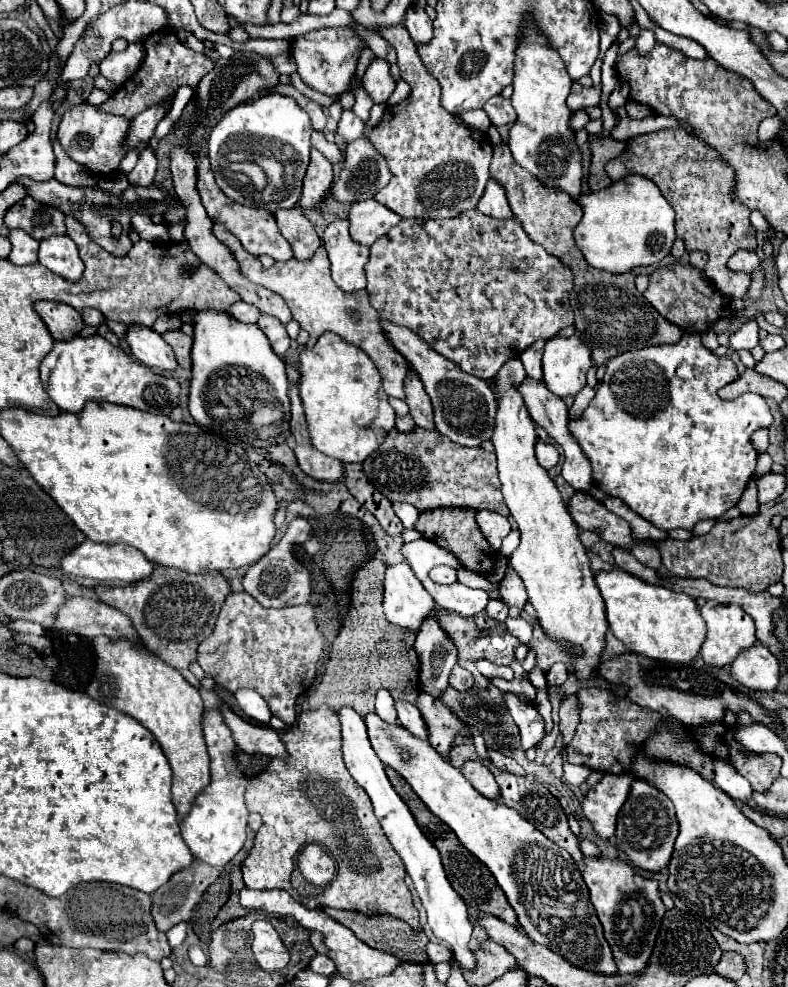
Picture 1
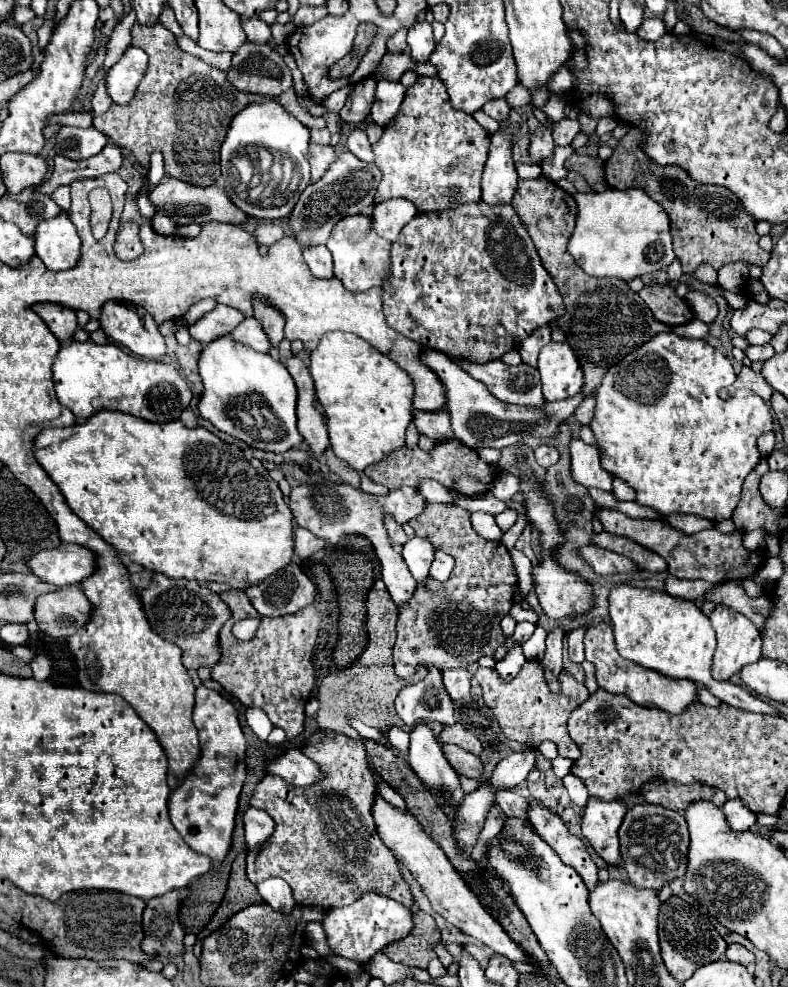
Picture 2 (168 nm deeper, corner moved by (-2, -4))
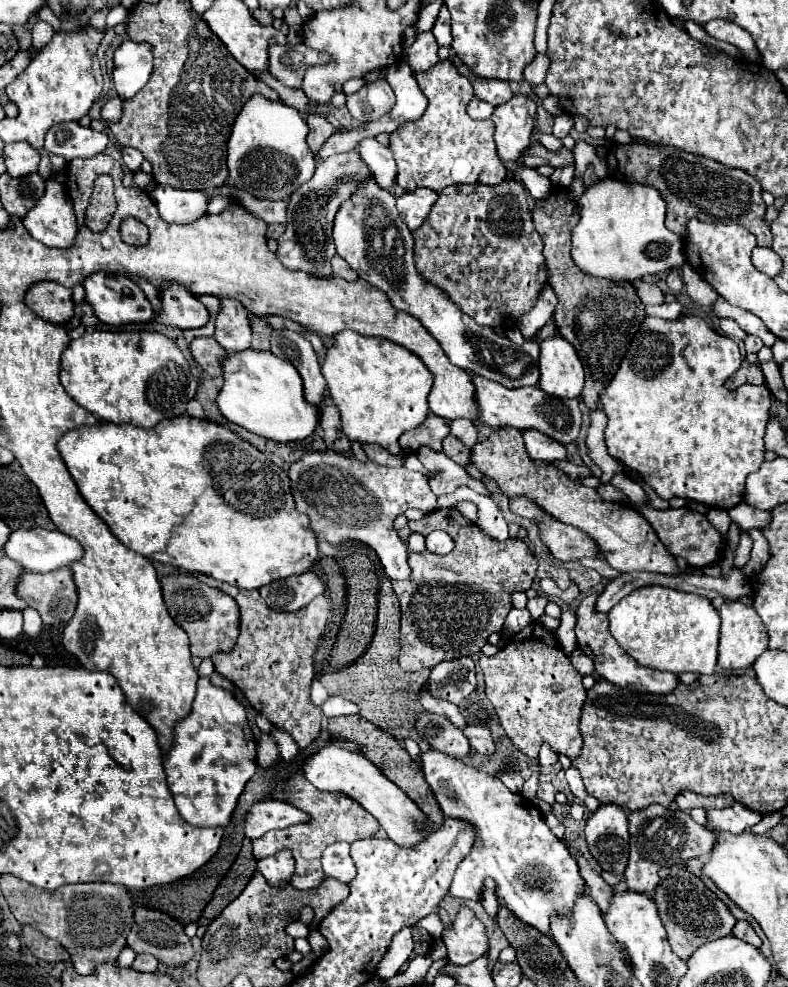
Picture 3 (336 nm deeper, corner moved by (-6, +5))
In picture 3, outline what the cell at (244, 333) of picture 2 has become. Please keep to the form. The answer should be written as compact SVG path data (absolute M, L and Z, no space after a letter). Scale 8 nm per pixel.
M220 297L220 311L216 317L214 337L228 353L248 349L252 343L250 311L236 299Z

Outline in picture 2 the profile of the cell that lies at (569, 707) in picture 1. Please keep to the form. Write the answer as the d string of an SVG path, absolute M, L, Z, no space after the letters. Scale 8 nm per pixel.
M526 660L524 666L520 668L520 672L510 682L502 680L494 668L478 668L476 680L480 682L482 692L484 692L484 704L494 712L494 716L500 724L500 730L508 740L516 740L520 744L534 746L534 748L536 748L536 744L550 740L558 746L560 756L570 758L570 760L580 758L580 748L568 736L566 722L568 722L570 712L576 706L580 706L584 700L588 700L590 694L588 694L586 686L580 684L574 676L570 676L568 672L562 670L558 676L560 692L552 692L546 684L542 664L538 660Z

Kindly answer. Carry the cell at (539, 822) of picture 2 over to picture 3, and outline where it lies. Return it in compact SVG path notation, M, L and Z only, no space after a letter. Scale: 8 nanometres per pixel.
M576 851L574 855L576 855L578 867L580 867L580 875L582 875L582 879L586 881L586 891L588 891L588 895L590 895L592 901L600 907L600 911L606 913L614 889L602 879L602 875L598 875L598 873L588 865L588 861L586 861L586 857L584 857L582 853Z

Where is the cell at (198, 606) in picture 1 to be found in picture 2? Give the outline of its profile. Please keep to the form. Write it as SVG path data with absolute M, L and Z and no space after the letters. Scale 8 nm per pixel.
M154 574L152 584L140 592L140 598L144 602L144 610L146 610L146 616L148 616L152 630L156 634L160 634L162 638L166 638L182 648L182 662L188 670L198 670L200 666L212 668L218 662L220 652L222 652L218 632L222 630L222 626L230 618L230 608L220 600L220 596L216 592L208 590L206 586L200 586L194 580L170 580L164 574Z

